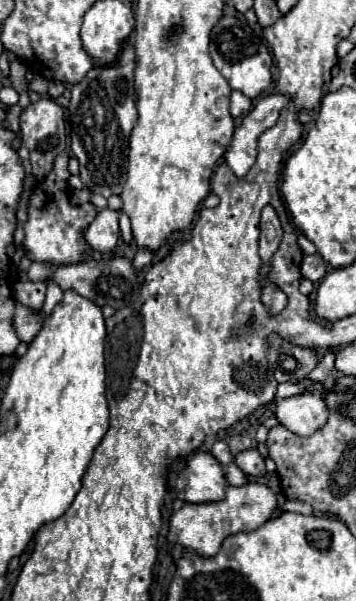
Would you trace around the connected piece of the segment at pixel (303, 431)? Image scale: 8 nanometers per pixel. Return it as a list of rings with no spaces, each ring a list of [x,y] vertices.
[[[303,392],[279,400],[275,410],[279,422],[297,436],[311,436],[325,426],[331,410],[325,402],[325,394]]]

